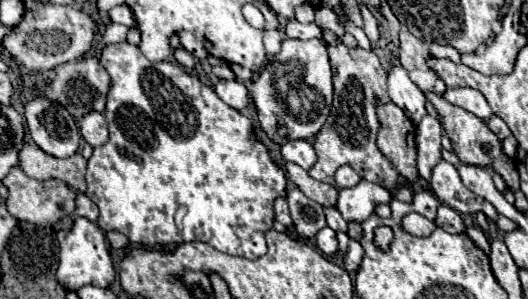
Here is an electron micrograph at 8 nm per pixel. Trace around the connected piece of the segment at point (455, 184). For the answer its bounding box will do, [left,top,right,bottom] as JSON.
[432,161,496,219]

